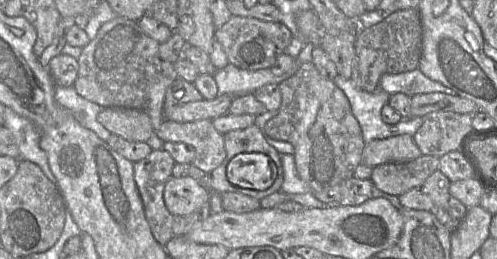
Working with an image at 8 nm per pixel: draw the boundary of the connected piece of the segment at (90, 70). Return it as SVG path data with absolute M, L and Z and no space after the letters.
M116 17L103 24L96 37L83 48L77 59L79 72L73 86L80 96L103 108L146 112L156 134L164 121L166 91L177 78L174 64L160 58L159 48L160 43L146 35L137 21Z

